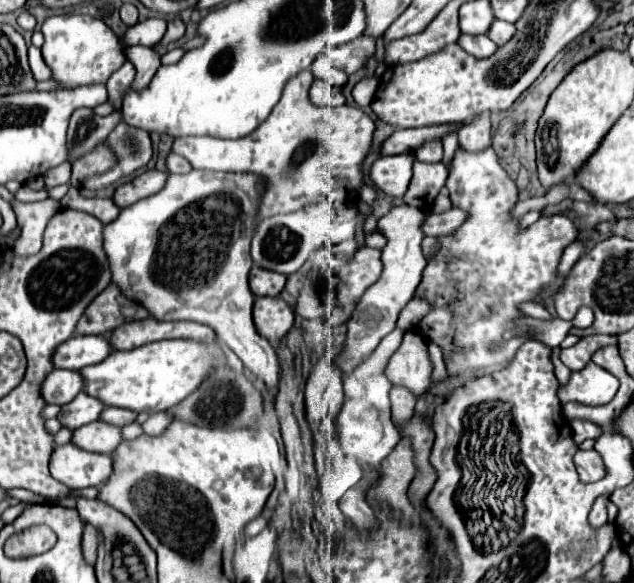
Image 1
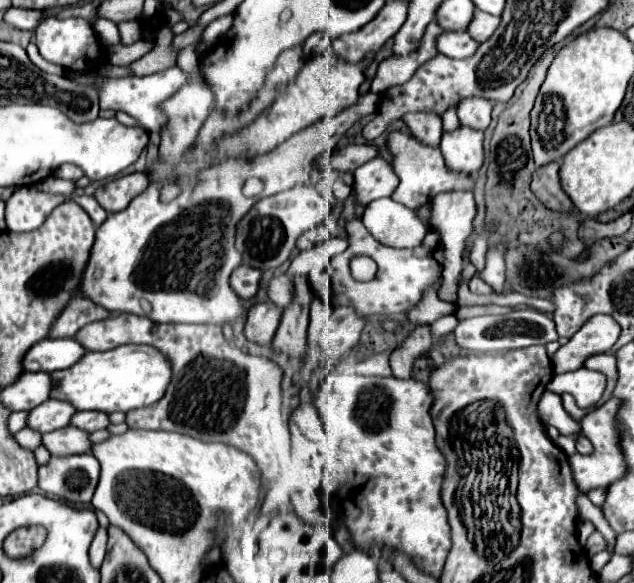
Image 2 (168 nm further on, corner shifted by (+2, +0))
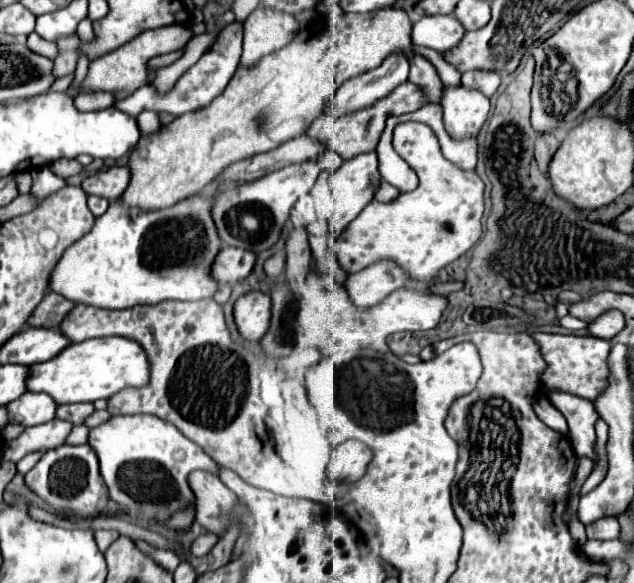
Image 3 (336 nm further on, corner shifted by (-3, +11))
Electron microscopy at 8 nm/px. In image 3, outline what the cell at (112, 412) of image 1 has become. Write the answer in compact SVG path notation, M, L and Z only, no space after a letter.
M79 402L79 404L63 404L57 408L57 418L69 420L73 424L83 424L91 414L95 412L95 406L89 402Z

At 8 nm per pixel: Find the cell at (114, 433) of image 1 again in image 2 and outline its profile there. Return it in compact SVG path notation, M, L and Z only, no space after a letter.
M68 425L60 431L50 431L42 435L42 445L50 451L50 455L76 455L86 453L90 449L88 433Z

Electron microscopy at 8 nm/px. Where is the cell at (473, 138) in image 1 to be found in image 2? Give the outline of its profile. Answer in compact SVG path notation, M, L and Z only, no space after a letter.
M466 97L458 105L458 119L462 125L476 127L478 131L484 131L490 125L492 107L494 107L494 103L490 99Z

